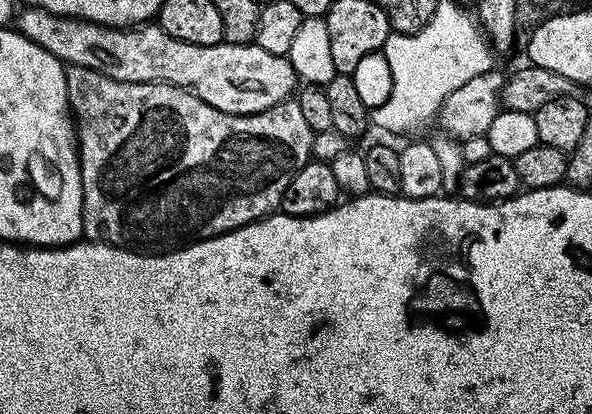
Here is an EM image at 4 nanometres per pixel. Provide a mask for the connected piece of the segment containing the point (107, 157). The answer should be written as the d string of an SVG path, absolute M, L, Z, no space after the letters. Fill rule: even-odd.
M66 67L66 84L68 85L68 101L76 124L78 137L78 164L82 166L82 234L91 243L106 243L109 247L122 247L126 251L164 255L168 251L181 251L182 248L208 239L208 219L218 219L218 211L224 215L224 207L228 205L228 191L208 189L202 183L276 183L282 177L292 177L292 173L300 173L306 163L311 162L315 131L308 125L302 114L297 98L289 97L275 107L255 115L229 115L213 108L201 100L192 91L175 87L168 83L121 83L112 81L112 77L104 77L92 69L83 67ZM234 139L238 139L238 159L234 159ZM192 145L204 151L204 155L212 153L218 145L218 151L212 153L210 159L192 165Z

